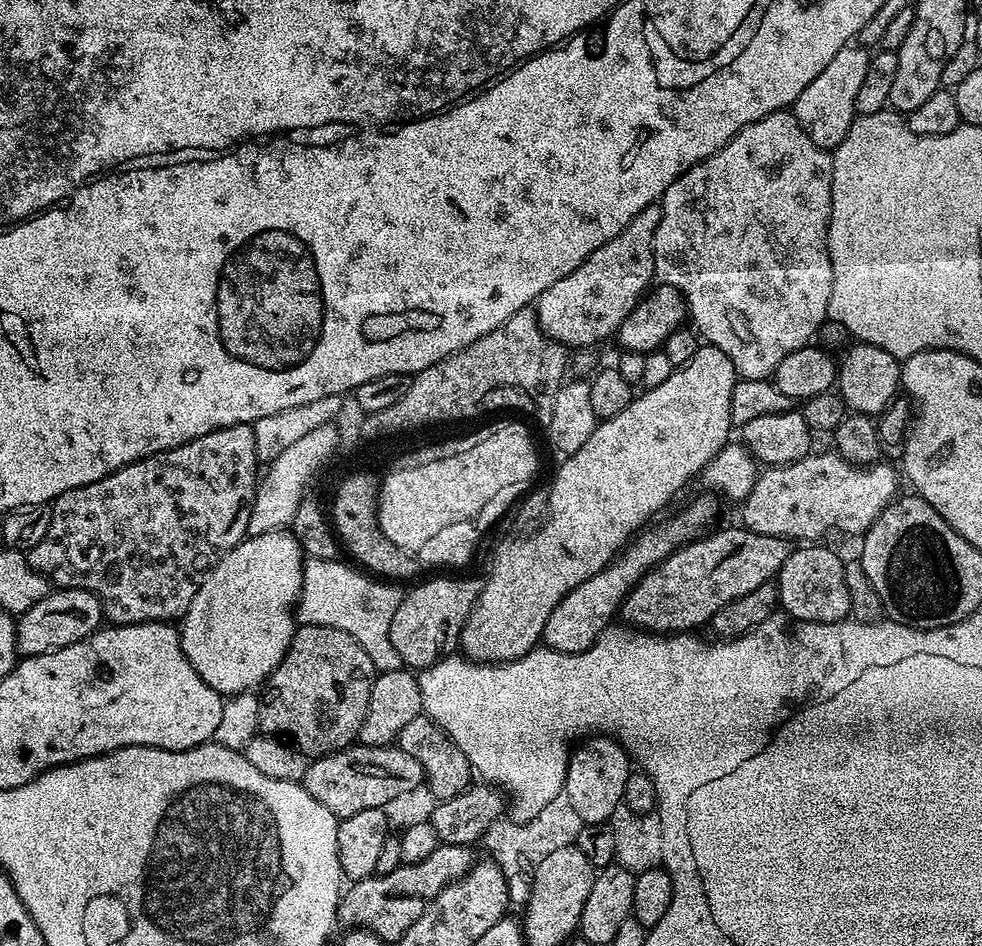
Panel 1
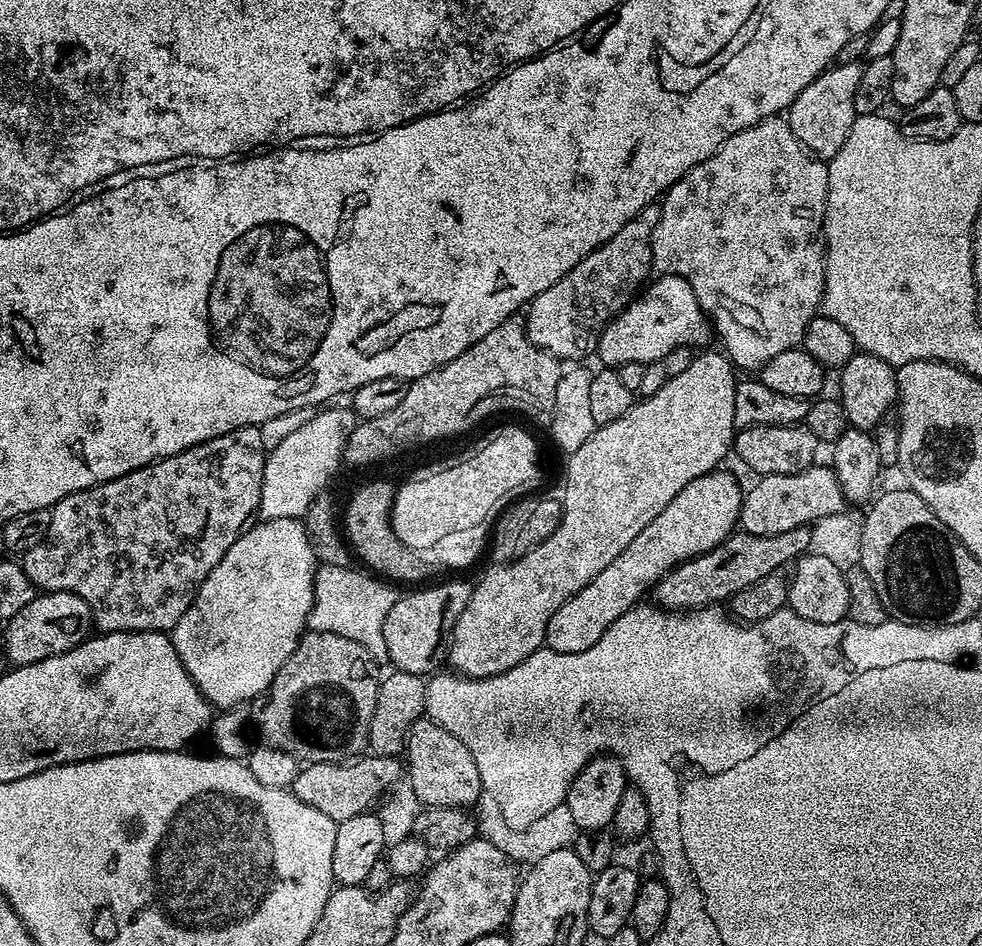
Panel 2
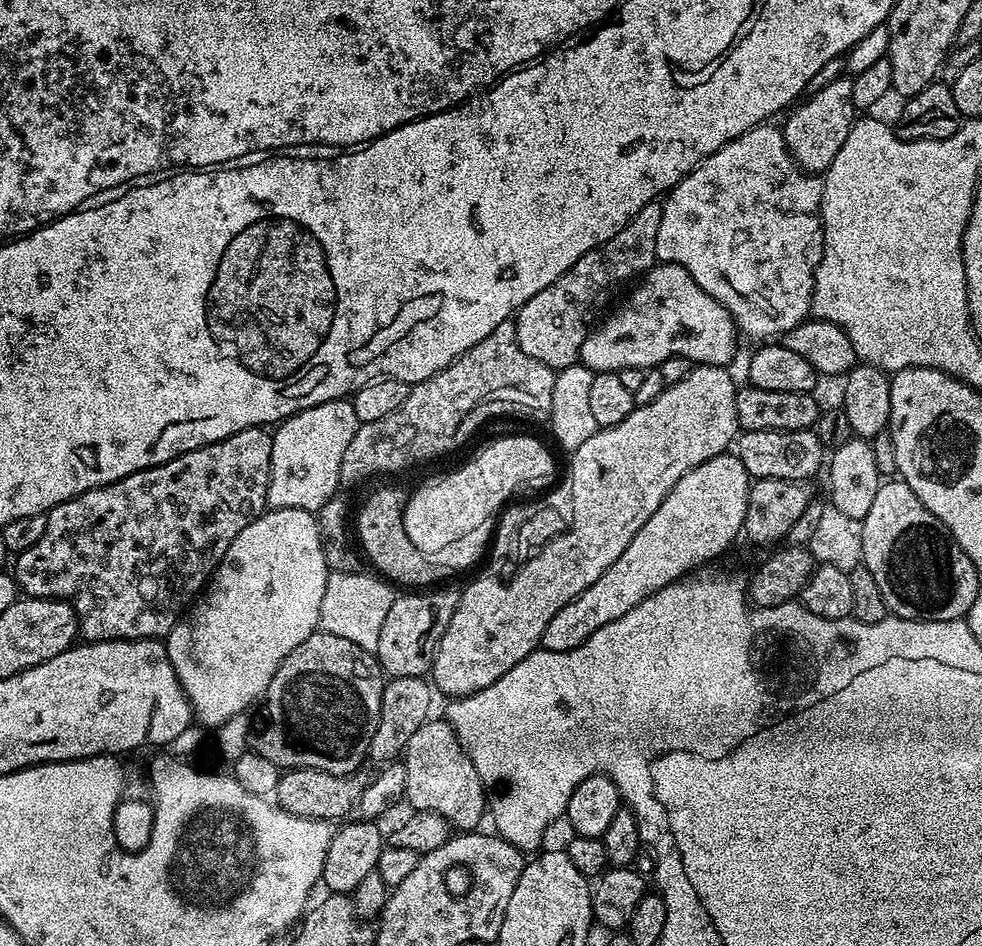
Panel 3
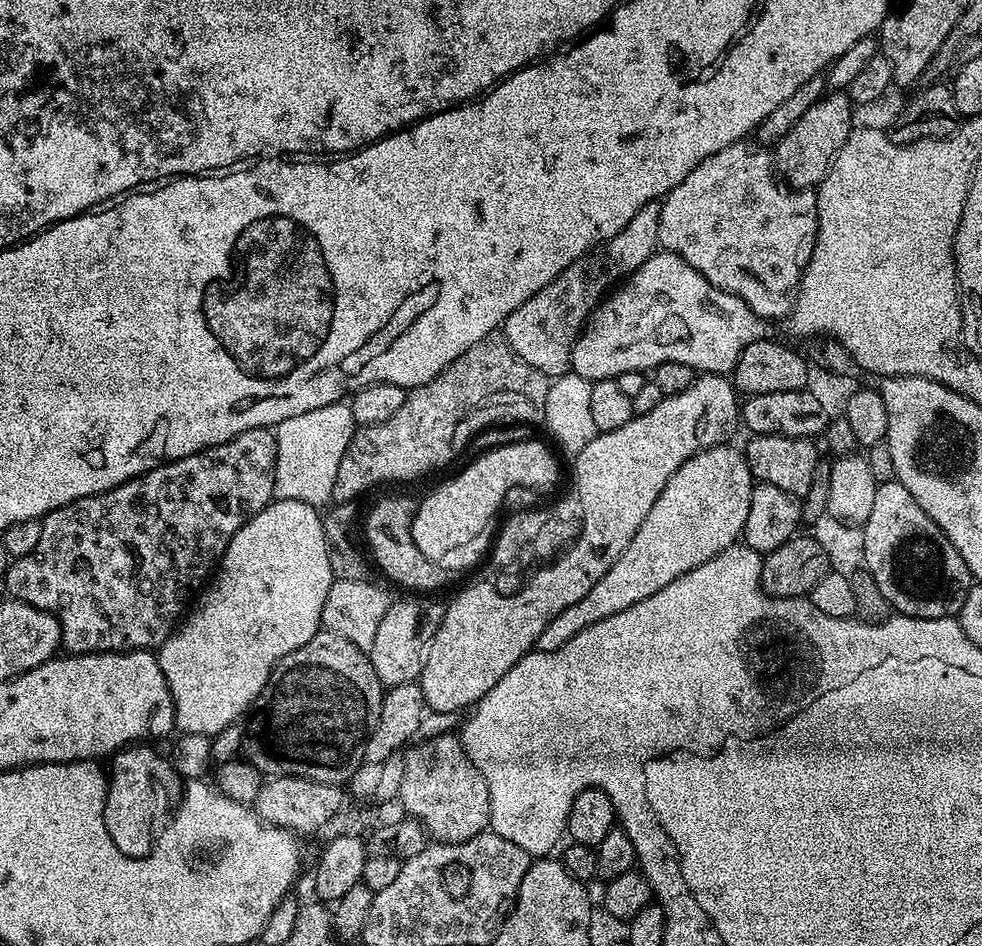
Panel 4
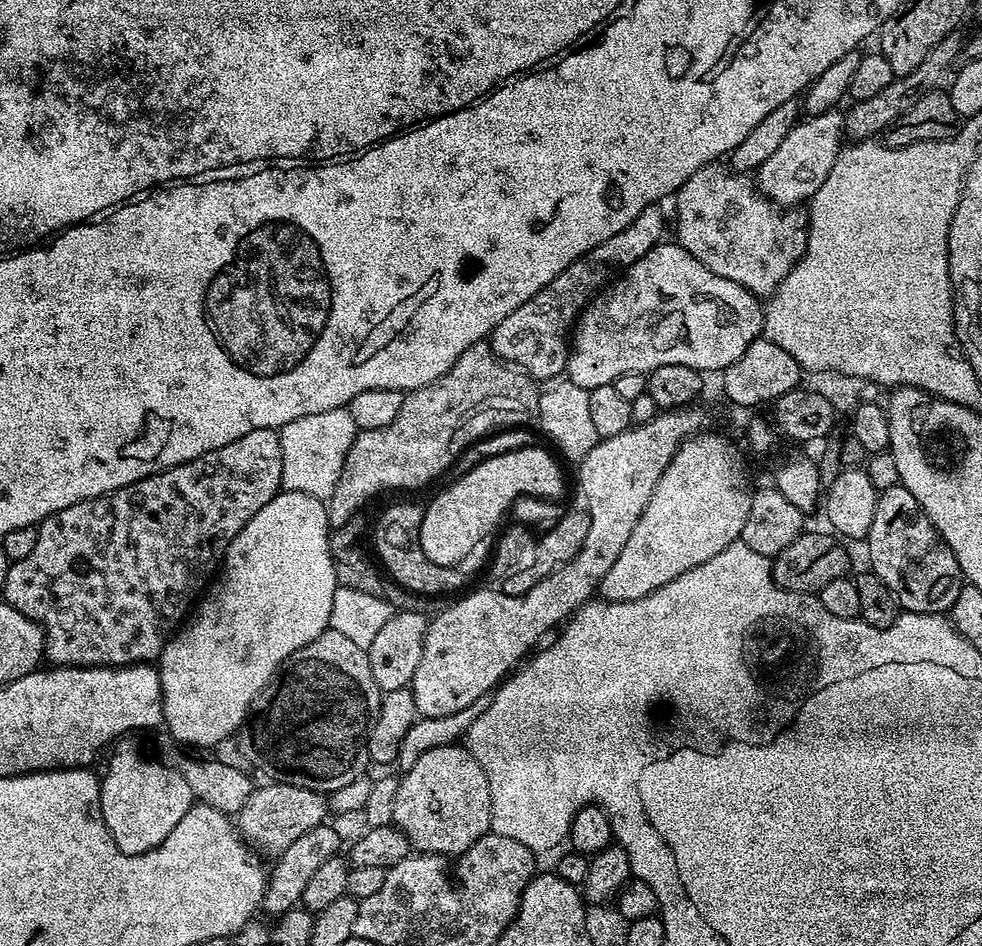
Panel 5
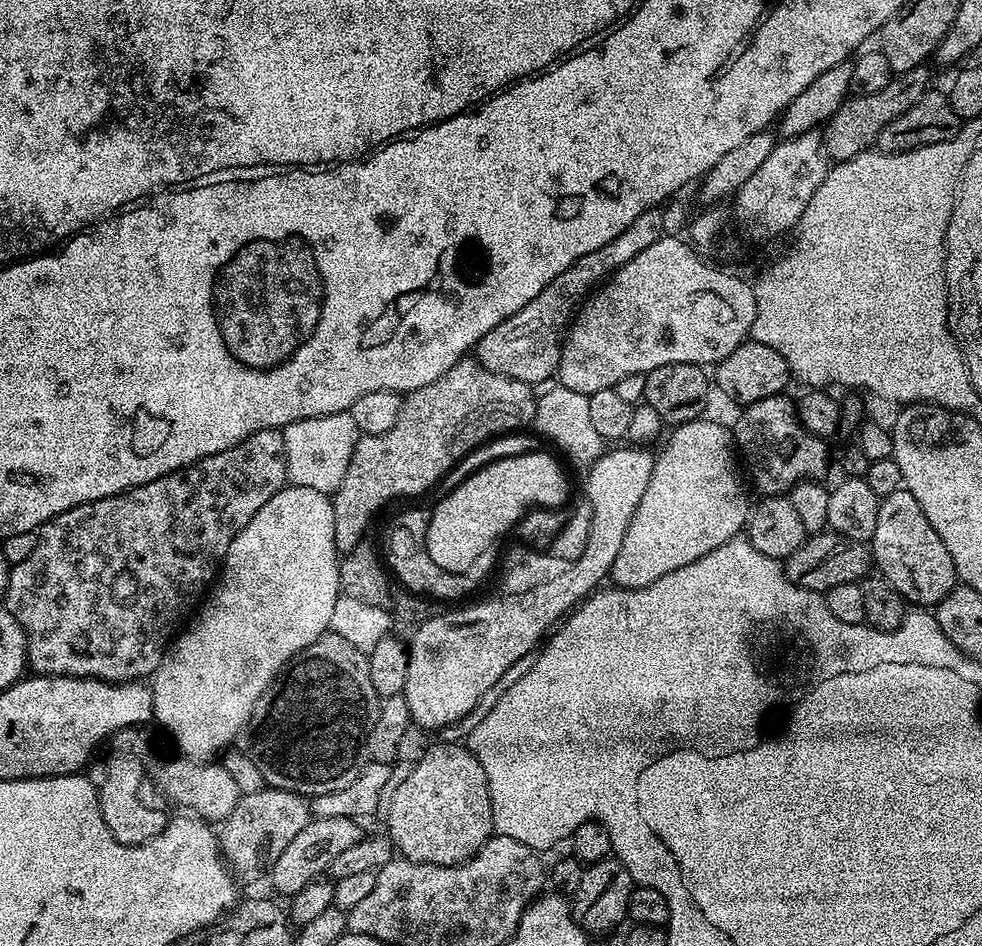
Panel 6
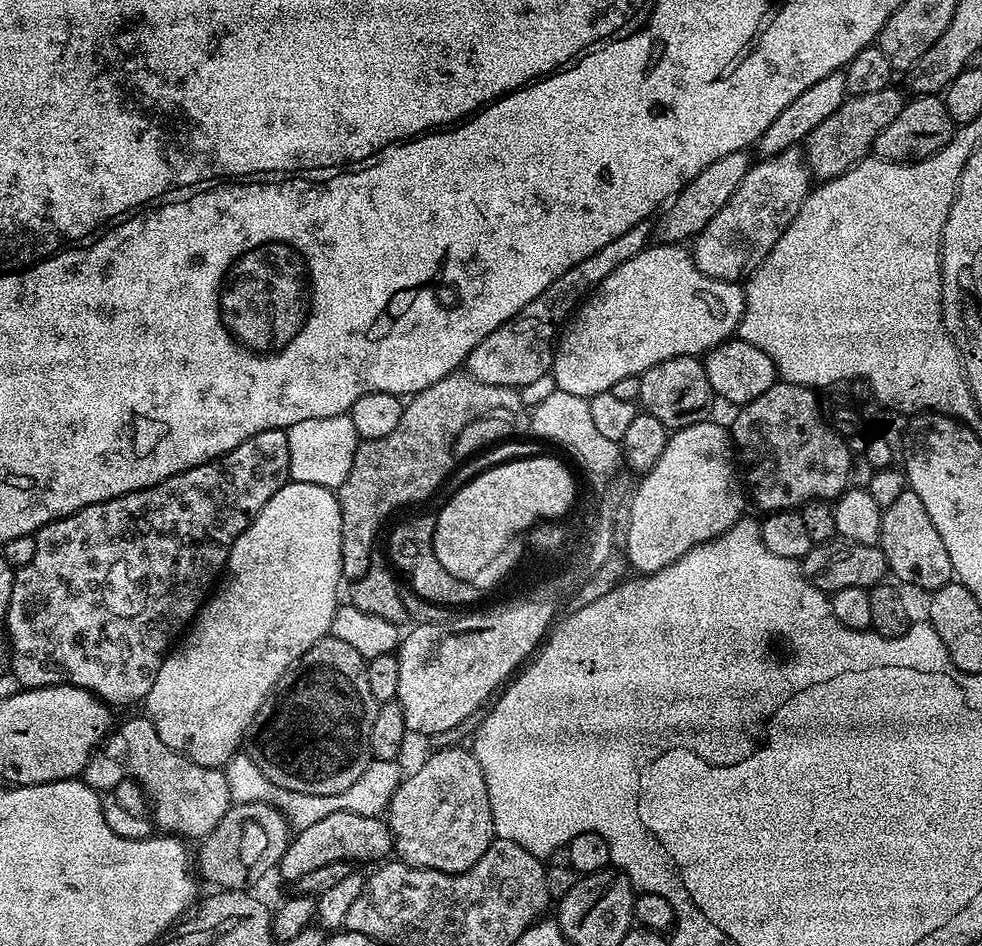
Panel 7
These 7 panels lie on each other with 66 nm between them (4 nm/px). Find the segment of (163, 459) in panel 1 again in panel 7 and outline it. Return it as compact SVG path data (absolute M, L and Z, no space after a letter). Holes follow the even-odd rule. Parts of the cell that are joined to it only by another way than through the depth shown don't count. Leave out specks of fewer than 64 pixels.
M283 428L266 430L262 434L254 434L254 438L246 438L242 446L230 450L224 456L219 456L217 460L210 461L209 464L194 466L182 474L174 474L149 488L122 494L106 502L91 504L66 518L55 520L39 528L34 534L36 538L34 558L30 558L26 566L15 569L10 606L6 617L6 623L8 623L6 639L10 645L10 672L15 676L17 685L25 689L45 688L55 684L73 684L82 690L92 692L109 706L132 704L135 700L143 701L147 697L150 686L154 686L154 678L158 678L158 670L173 647L174 641L195 620L196 613L200 611L200 606L209 595L210 589L225 571L228 555L236 539L243 534L246 526L250 526L250 522L262 510L262 506L266 506L266 502L270 502L270 498L278 494L283 484L289 483L289 466L290 442L287 431Z

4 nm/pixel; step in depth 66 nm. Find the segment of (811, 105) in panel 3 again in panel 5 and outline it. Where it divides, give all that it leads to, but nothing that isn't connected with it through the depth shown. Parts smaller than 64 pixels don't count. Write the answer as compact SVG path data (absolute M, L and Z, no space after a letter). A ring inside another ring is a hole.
M833 110L800 119L778 145L778 150L774 150L774 155L766 158L755 173L761 194L781 206L800 206L811 201L818 186L826 182L826 174L830 174L830 166L834 166L842 147L840 139L845 136L843 111Z

